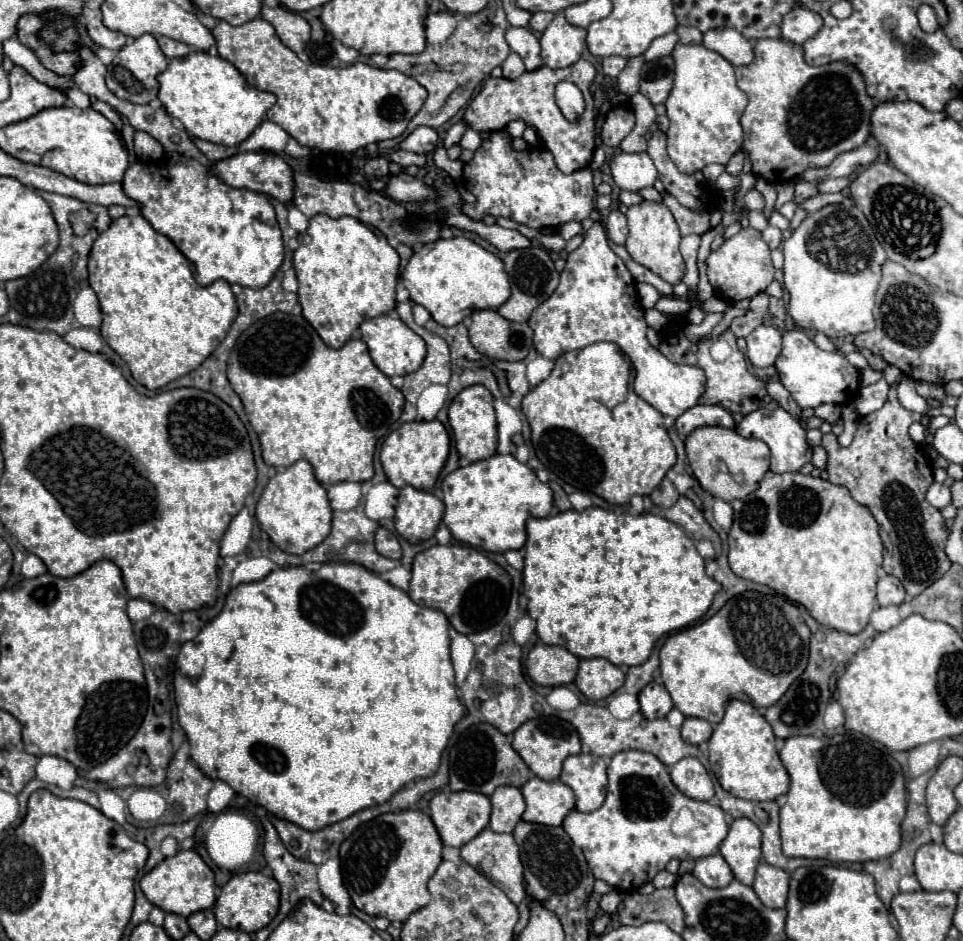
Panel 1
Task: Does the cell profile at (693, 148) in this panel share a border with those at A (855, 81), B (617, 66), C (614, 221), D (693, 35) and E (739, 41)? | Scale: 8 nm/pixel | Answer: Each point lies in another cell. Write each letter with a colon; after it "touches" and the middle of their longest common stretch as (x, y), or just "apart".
A: touches (744, 107)
B: apart
C: apart
D: touches (689, 43)
E: touches (718, 54)

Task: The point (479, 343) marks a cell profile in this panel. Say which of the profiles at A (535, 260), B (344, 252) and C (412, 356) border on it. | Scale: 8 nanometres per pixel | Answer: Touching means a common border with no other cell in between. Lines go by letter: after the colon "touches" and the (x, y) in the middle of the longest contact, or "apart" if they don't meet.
A: touches (508, 319)
B: apart
C: apart

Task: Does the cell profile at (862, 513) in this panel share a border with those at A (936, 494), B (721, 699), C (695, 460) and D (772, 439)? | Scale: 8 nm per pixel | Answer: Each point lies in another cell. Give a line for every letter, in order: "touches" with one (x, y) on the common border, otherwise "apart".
A: apart
B: touches (785, 597)
C: touches (756, 487)
D: touches (783, 472)

